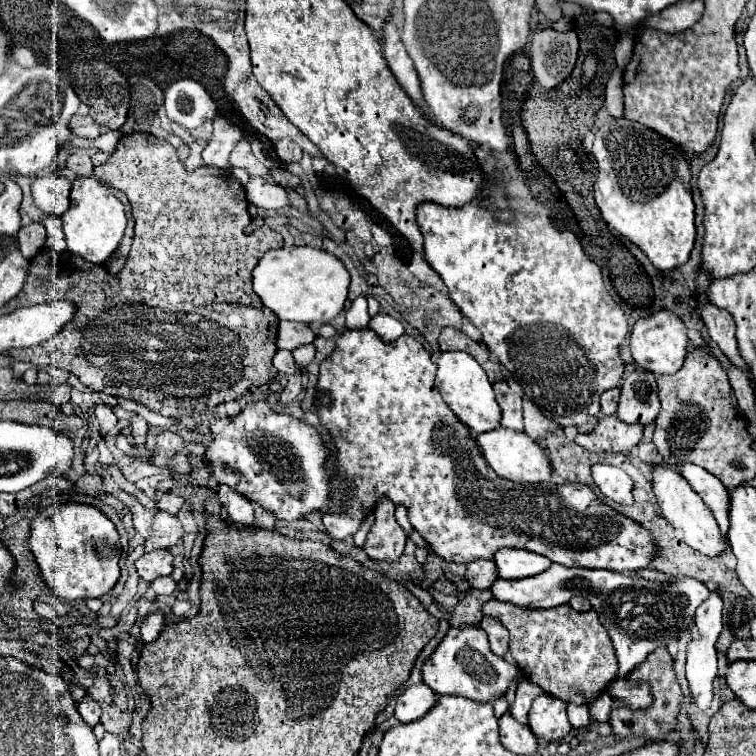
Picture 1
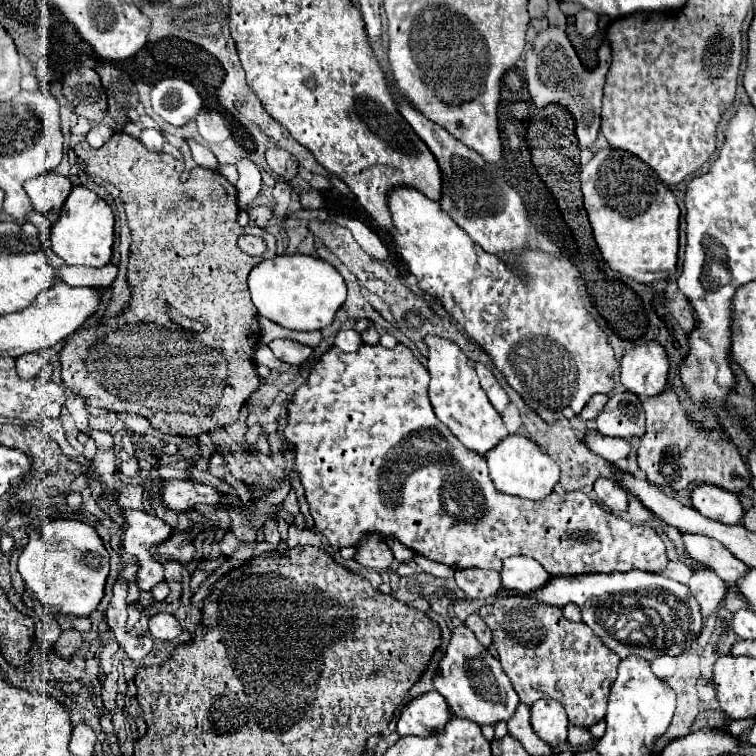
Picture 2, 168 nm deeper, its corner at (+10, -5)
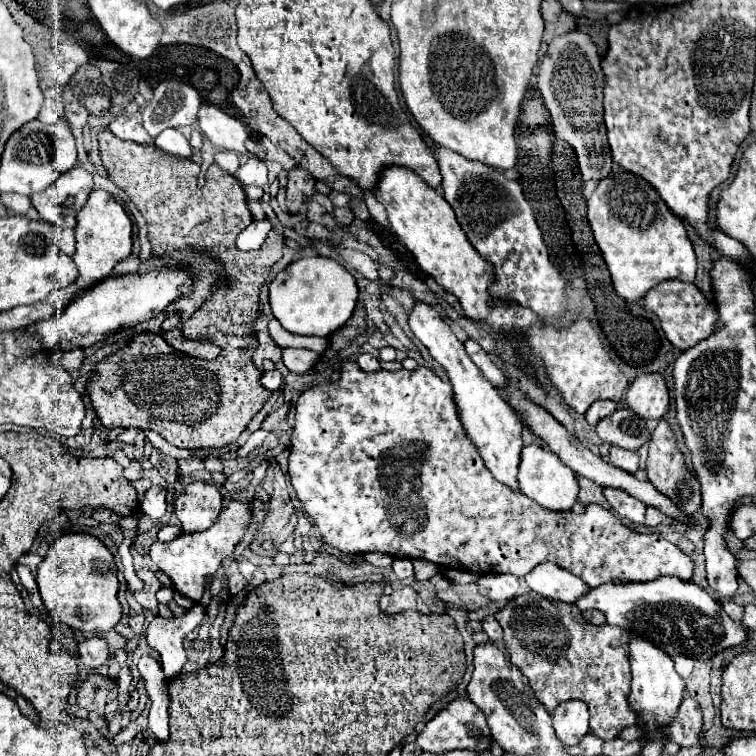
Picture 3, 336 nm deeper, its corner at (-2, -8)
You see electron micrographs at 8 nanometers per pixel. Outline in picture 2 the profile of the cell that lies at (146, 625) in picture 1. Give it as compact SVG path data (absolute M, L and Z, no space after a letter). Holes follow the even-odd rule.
M126 634L118 643L128 654L128 658L132 658L132 660L142 660L152 650L152 638L148 638L148 636Z

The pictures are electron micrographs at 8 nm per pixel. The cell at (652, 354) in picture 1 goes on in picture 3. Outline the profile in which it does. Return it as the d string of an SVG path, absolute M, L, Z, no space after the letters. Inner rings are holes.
M660 373L638 375L628 389L626 403L640 419L660 421L668 413L668 405L670 405L664 377Z

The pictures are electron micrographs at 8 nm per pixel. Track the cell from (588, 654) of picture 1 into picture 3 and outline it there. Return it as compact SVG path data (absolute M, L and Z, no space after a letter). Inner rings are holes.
M534 591L514 597L496 613L496 619L504 629L504 645L510 661L528 677L532 691L548 713L570 699L588 703L590 729L602 741L616 739L622 729L638 723L628 705L630 663L626 629L596 627L582 617L576 605L556 603Z

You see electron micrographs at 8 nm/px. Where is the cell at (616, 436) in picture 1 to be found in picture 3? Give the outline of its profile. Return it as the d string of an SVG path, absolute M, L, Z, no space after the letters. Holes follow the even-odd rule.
M612 447L608 455L608 463L626 471L626 473L636 473L638 471L638 453L634 451L624 451L620 447Z

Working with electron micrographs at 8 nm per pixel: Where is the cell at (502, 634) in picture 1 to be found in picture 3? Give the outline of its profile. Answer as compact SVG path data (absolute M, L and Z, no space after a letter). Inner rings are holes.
M494 615L484 617L482 625L484 625L484 631L486 631L486 635L490 637L490 641L500 641L500 639L502 639L502 627L500 627L500 623L496 621Z

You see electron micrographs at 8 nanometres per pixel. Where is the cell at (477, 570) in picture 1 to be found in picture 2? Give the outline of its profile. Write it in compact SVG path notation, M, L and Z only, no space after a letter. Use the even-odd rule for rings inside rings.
M480 568L456 570L454 580L456 580L458 588L464 590L466 598L490 598L502 586L498 572L494 572L494 570L480 570Z

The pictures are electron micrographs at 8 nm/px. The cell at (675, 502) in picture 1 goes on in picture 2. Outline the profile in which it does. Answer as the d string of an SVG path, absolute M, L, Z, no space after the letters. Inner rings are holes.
M680 532L680 536L690 558L716 572L728 586L736 584L736 580L746 572L746 564L728 552L718 540L694 532Z

